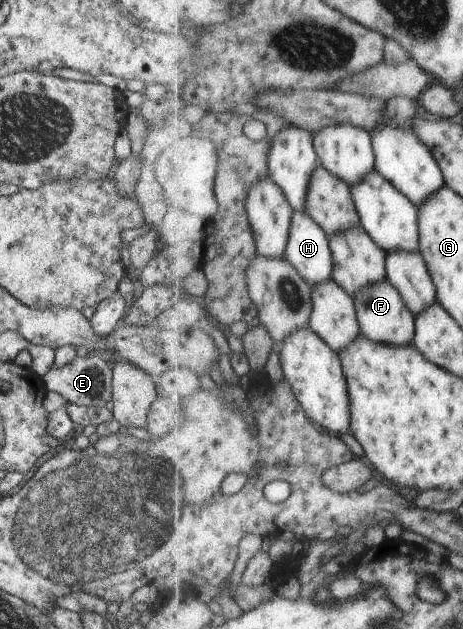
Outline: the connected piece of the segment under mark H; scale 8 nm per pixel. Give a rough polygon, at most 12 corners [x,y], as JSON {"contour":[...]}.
{"contour":[[295,211],[286,255],[311,286],[334,278],[330,236]]}

